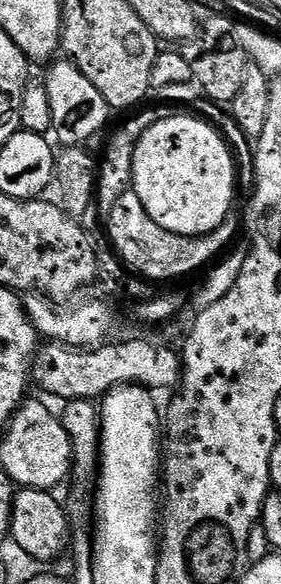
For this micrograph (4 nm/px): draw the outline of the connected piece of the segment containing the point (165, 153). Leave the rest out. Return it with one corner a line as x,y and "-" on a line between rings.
172,113
168,118
158,121
158,125
150,125
150,129
142,133
138,149
134,149
131,190
135,191
138,201
142,201
146,213
150,213
150,217
154,217
162,229
170,229
170,233
205,235
218,229
218,225
222,225
222,221
233,214
232,198
236,195
236,185
238,186
237,164
234,162
234,151
229,147
225,136
192,115

